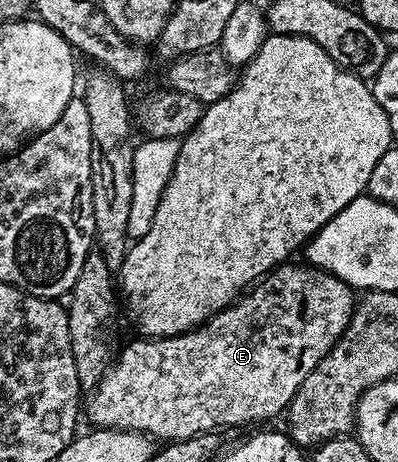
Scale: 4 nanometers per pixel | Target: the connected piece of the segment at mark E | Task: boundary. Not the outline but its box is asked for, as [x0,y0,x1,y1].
[84,261,356,441]

